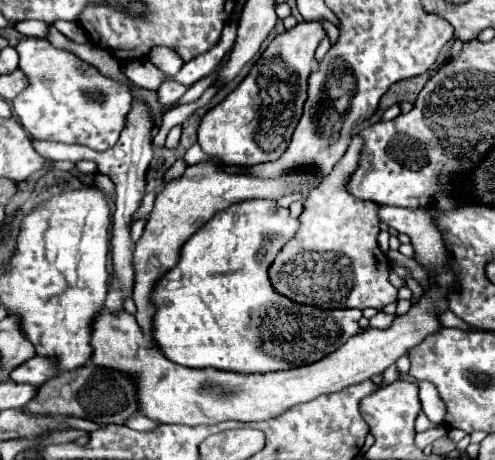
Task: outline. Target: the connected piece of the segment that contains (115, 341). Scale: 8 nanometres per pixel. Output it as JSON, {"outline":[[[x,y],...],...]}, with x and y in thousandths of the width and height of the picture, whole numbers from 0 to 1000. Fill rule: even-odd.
{"outline":[[[891,426],[879,448],[863,457],[838,457],[838,461],[814,452],[790,452],[790,448],[762,448],[766,452],[762,470],[770,483],[794,491],[802,504],[818,504],[830,517],[842,570],[863,591],[875,591],[871,613],[883,613],[883,622],[871,617],[867,630],[846,652],[846,661],[830,665],[830,678],[822,687],[810,691],[802,687],[782,717],[741,713],[733,726],[709,730],[681,765],[657,774],[636,791],[572,804],[572,809],[539,809],[539,813],[475,813],[475,809],[446,809],[430,800],[414,800],[414,804],[374,800],[325,774],[325,761],[309,752],[301,730],[281,713],[277,696],[265,683],[244,678],[228,687],[216,674],[208,674],[188,704],[192,765],[184,787],[196,791],[200,800],[240,804],[269,826],[277,843],[277,870],[281,870],[277,900],[297,904],[317,922],[374,922],[374,926],[442,922],[451,913],[487,913],[487,917],[543,913],[592,887],[596,878],[628,874],[648,857],[685,852],[709,835],[745,826],[749,817],[770,813],[782,796],[798,791],[806,774],[822,770],[830,757],[851,748],[851,739],[863,726],[875,726],[891,713],[883,683],[903,670],[899,635],[919,609],[915,596],[899,587],[903,543],[895,535],[895,517],[875,478],[879,474],[875,461],[887,452],[907,452],[911,443],[915,435],[907,435],[907,426]]]}

